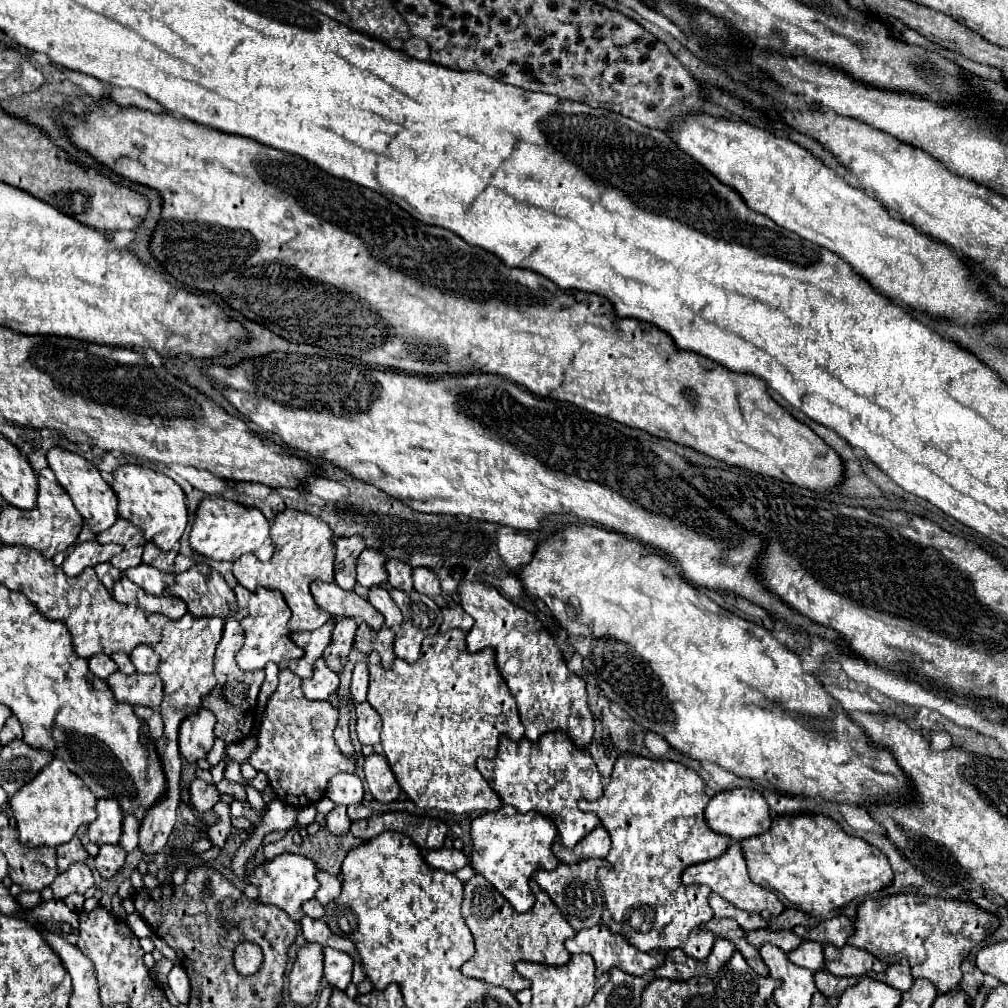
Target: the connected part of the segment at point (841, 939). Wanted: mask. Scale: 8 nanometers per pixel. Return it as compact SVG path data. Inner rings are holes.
M839 914L827 920L821 920L815 928L805 928L805 926L795 926L793 932L801 938L801 940L813 940L819 944L835 944L835 946L845 946L847 938L853 932L853 922Z

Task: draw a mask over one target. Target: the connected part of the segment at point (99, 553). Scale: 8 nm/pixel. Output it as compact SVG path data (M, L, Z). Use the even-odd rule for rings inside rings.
M81 542L77 544L69 556L65 558L63 562L63 572L67 576L77 576L81 570L89 568L89 566L97 566L97 564L108 562L115 555L123 550L120 545L110 544L99 544L99 542Z

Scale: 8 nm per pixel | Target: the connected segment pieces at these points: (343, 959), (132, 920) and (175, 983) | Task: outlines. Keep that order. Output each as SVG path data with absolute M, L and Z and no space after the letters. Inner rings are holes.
M323 948L323 978L327 984L337 986L339 990L345 990L351 982L351 972L353 972L353 958L345 952L333 950L333 948Z
M129 914L127 916L127 926L133 930L133 934L137 938L149 938L153 934L151 928L149 928L149 924L139 914Z
M181 964L173 966L173 970L169 972L169 978L167 978L167 984L169 984L169 988L173 990L173 994L179 1002L183 1002L183 1004L189 1002L191 988L189 988L189 980L187 980L187 974L183 972Z

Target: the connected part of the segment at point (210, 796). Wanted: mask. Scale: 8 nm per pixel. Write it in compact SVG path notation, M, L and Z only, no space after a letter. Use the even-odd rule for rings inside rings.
M195 778L189 786L191 794L191 804L197 812L209 812L217 802L219 802L219 792L213 784L203 782L201 778Z

